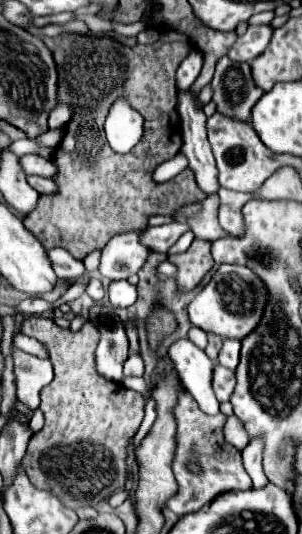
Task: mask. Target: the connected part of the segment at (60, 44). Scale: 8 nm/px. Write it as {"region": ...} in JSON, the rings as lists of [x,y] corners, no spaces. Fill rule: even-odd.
{"region":[[[63,34],[55,38],[43,38],[43,42],[53,52],[57,70],[59,70],[59,102],[71,104],[75,108],[75,114],[69,120],[69,128],[63,142],[55,148],[53,162],[59,168],[59,174],[55,178],[59,186],[59,194],[55,196],[41,196],[37,202],[37,208],[25,216],[23,224],[25,228],[47,248],[65,248],[69,254],[77,260],[83,260],[89,252],[105,248],[105,244],[111,240],[111,236],[131,230],[145,230],[147,220],[151,216],[163,214],[173,216],[175,210],[181,206],[193,204],[197,200],[205,198],[205,192],[197,188],[195,176],[191,170],[183,172],[183,176],[177,176],[173,182],[157,184],[153,182],[153,170],[173,158],[179,152],[179,114],[175,110],[177,106],[177,88],[175,88],[175,70],[181,64],[181,60],[191,52],[191,46],[181,44],[151,44],[143,46],[137,44],[135,48],[125,48],[115,40],[109,38],[89,38],[89,36],[77,36],[77,34]],[[127,96],[131,106],[143,114],[145,120],[145,134],[141,142],[137,144],[135,152],[129,154],[117,154],[109,148],[103,132],[103,122],[109,112],[109,106],[115,98]]]}

